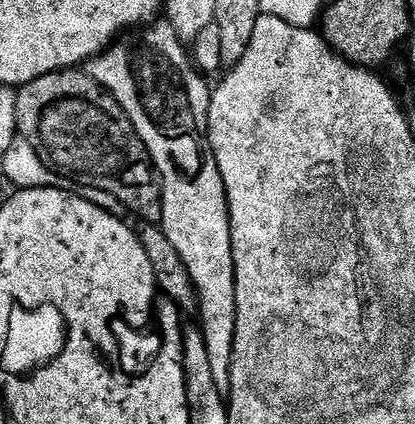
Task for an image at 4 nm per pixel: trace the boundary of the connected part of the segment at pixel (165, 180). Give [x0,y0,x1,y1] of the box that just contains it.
[86,19,238,391]

